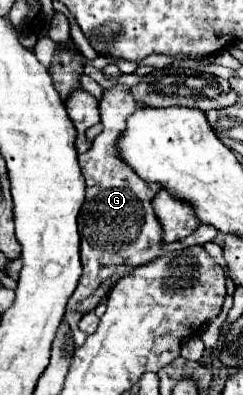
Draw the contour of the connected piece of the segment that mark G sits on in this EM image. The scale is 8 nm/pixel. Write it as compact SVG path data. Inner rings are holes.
M114 86L106 90L104 98L100 100L100 122L104 130L94 138L90 150L78 154L80 170L86 180L86 200L78 216L80 258L84 272L78 282L78 288L74 290L68 302L68 310L78 310L82 314L94 310L98 302L108 294L108 290L122 276L128 276L136 266L148 264L172 250L212 242L218 234L214 226L200 224L188 238L177 240L174 244L162 244L162 228L158 226L158 220L154 218L154 210L150 204L154 192L158 192L160 186L146 184L114 152L114 142L124 132L126 116L130 116L136 108L142 106L134 102L134 98L126 90L126 86Z

